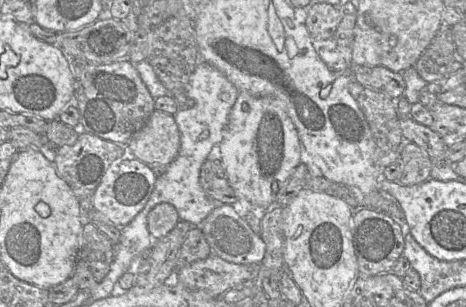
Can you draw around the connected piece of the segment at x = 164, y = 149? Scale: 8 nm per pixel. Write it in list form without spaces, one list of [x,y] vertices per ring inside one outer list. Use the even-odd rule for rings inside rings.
[[[154,110],[151,116],[144,123],[144,125],[131,136],[126,145],[126,148],[128,155],[152,167],[156,171],[157,177],[158,171],[166,168],[177,157],[179,153],[180,134],[178,126],[175,122],[174,115],[163,111]]]

